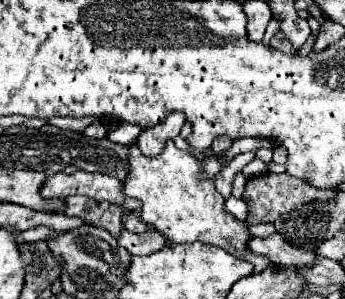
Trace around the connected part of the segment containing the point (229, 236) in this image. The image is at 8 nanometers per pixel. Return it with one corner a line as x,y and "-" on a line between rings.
167,141
165,151
157,157
145,157
131,145
131,169
125,181
125,195
141,201
141,219
155,227
167,241
177,243
177,239
201,241
207,245
223,247
225,251
239,255
241,259
253,263
253,273
265,271
267,267
275,267
267,255
255,255
249,251
247,241
253,237
247,223
239,221
231,213
225,213
223,195
217,193
211,179
199,179
199,161
195,155
179,151
173,141

